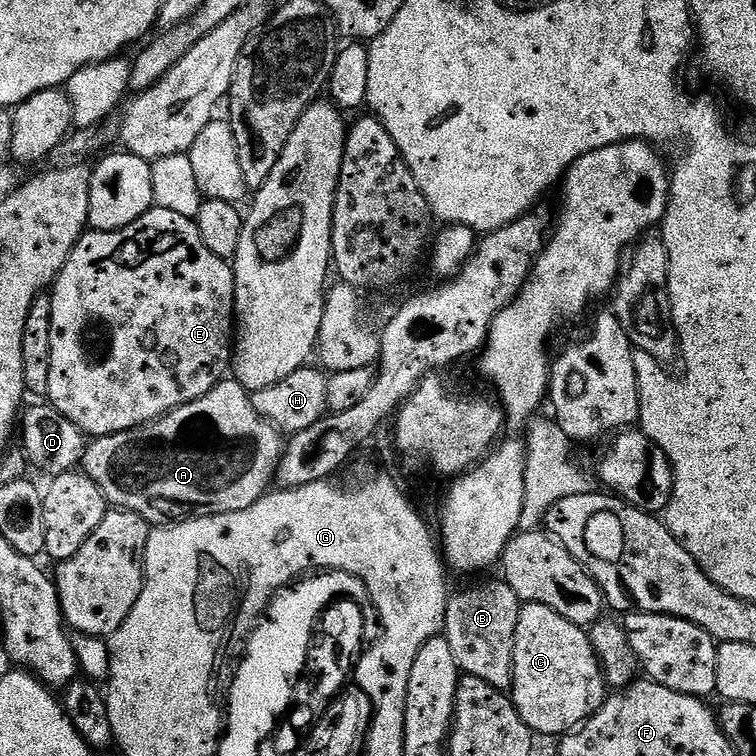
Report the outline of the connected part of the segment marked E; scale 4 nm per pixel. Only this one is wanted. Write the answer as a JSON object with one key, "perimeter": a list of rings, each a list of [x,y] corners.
{"perimeter":[[[154,206],[149,212],[142,214],[142,218],[116,232],[85,231],[50,288],[52,321],[50,322],[50,382],[47,403],[55,408],[58,414],[74,422],[74,426],[78,426],[89,437],[95,438],[149,424],[151,420],[165,416],[167,412],[172,412],[178,406],[202,398],[230,372],[236,314],[235,277],[231,263],[218,258],[218,254],[213,254],[206,247],[206,242],[202,242],[202,234],[195,223],[182,214],[174,214],[174,210],[169,208]]]}

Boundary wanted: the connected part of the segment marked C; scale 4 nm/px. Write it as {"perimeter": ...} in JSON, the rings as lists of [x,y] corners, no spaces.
{"perimeter":[[[524,604],[518,614],[518,626],[514,630],[514,658],[512,659],[512,687],[510,695],[522,722],[537,737],[556,736],[579,729],[588,717],[604,705],[606,685],[596,651],[592,648],[591,635],[581,625],[562,618],[545,604]]]}

